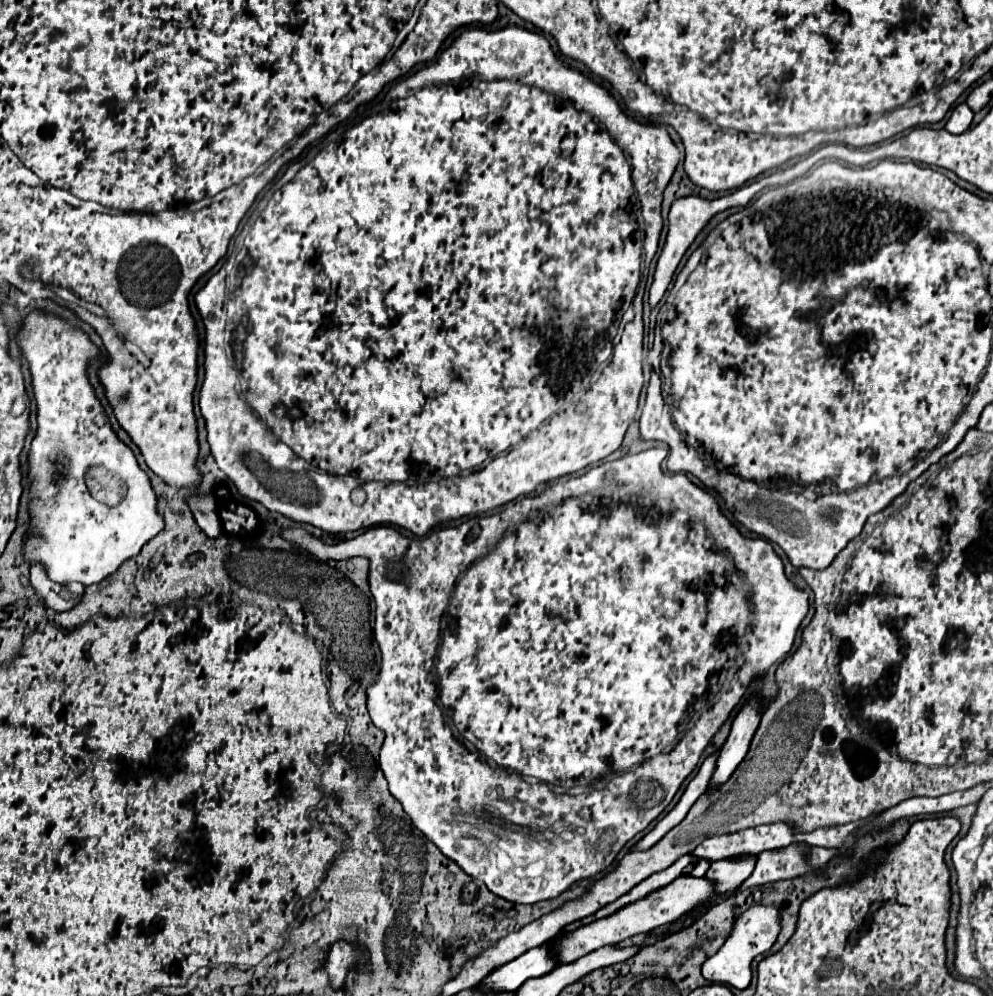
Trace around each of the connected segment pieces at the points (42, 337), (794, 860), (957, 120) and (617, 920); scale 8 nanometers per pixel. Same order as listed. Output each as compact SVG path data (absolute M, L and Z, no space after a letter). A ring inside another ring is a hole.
M32 310L18 328L16 340L30 366L38 404L38 428L28 452L30 524L24 538L24 560L28 566L40 564L58 584L100 584L164 530L156 492L134 452L112 430L88 380L90 362L102 354L90 336L62 316ZM100 464L118 470L128 484L126 498L114 508L92 498L84 482L86 470Z
M794 842L792 846L786 846L786 848L762 852L758 856L756 870L752 872L752 876L748 880L744 880L742 886L736 888L732 894L738 894L752 886L764 886L768 882L803 876L806 872L812 872L812 870L824 866L837 853L836 849L808 848L804 842Z
M958 104L954 110L952 110L952 116L948 118L946 122L946 130L952 132L952 134L962 134L964 130L970 128L972 124L972 118L974 118L974 112L966 106L966 104Z
M678 876L674 882L666 884L664 888L658 888L654 892L650 892L648 896L636 900L636 902L630 902L626 904L624 908L620 908L618 912L606 916L606 918L600 918L600 920L594 920L570 934L564 934L562 938L556 936L554 938L554 952L558 954L558 960L560 964L568 964L570 960L578 960L580 956L604 946L604 944L618 944L630 936L636 936L636 934L642 934L642 932L648 932L656 926L662 926L662 924L668 924L668 922L674 922L678 920L682 914L688 912L688 908L694 908L696 904L700 904L700 900L704 900L706 896L710 896L712 892L716 890L716 884L712 880L708 880L706 876L702 878L696 878L696 876Z

